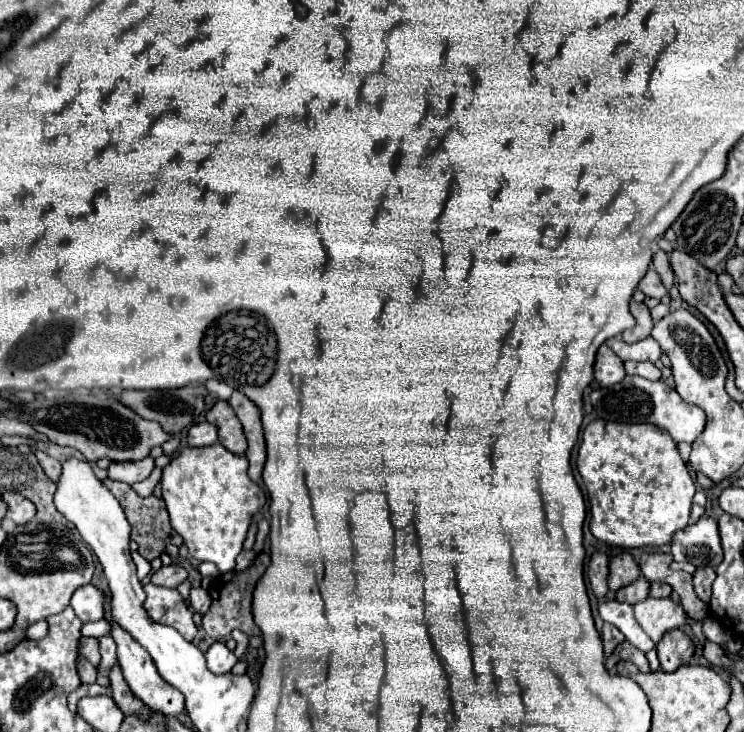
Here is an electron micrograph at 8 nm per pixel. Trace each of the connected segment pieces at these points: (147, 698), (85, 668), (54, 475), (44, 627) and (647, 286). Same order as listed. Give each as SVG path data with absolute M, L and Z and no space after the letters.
M112 622L112 632L110 636L116 640L118 644L118 662L124 674L124 680L128 682L130 690L134 692L134 696L138 696L138 700L142 700L152 712L162 712L166 716L178 716L184 712L184 696L174 690L170 684L166 684L162 680L162 676L158 676L158 670L154 668L154 662L150 660L148 652L144 652L144 648L140 648L132 636L128 632L124 632L122 628L116 626L116 622Z
M83 656L78 657L77 671L83 684L93 684L96 682L98 670Z
M34 452L34 454L36 454L36 458L38 458L38 462L40 462L42 470L50 476L50 480L52 480L54 484L58 484L60 474L62 474L62 464L60 464L58 460L50 458L50 456L48 456L48 454L44 454L44 452Z
M46 620L44 622L36 622L36 624L32 624L28 628L28 638L32 638L32 640L40 640L46 634L48 634L48 622Z
M650 266L650 270L646 272L646 276L640 280L640 284L638 284L638 288L646 294L646 296L652 296L652 298L662 298L662 296L666 296L668 294L668 290L664 288L664 284L662 284L662 280L656 276L656 272L654 272L654 268Z

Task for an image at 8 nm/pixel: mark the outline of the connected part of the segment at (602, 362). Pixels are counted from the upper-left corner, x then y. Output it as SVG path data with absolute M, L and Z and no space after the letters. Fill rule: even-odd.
M602 344L596 354L594 376L602 386L612 386L626 376L622 360L618 356L614 356L614 352L606 344Z

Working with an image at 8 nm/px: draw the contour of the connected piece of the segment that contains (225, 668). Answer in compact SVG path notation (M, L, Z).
M214 642L206 652L206 662L208 662L210 672L226 674L232 670L232 666L238 662L238 658L234 656L234 652L230 652L226 648L224 642Z

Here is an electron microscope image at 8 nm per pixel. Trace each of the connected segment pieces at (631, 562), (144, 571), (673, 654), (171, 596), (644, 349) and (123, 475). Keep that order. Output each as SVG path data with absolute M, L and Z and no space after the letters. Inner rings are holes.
M622 552L610 560L610 576L608 576L610 590L616 592L638 578L640 578L640 568L630 552Z
M138 551L131 553L132 560L136 564L137 575L140 580L145 578L151 571L151 564Z
M670 630L660 642L658 642L658 660L660 668L664 672L672 672L684 664L690 662L694 654L694 644L690 636L682 630Z
M146 584L144 592L146 592L144 608L146 608L148 616L154 622L174 626L186 640L192 642L196 636L196 624L192 620L192 612L186 608L186 602L180 596L180 592L168 590L164 586L154 586L154 584Z
M618 336L616 338L608 338L606 344L626 362L626 360L636 360L636 362L642 362L642 360L650 360L650 362L656 362L662 354L658 342L648 336L636 344L626 344L624 340L620 340Z
M144 458L140 462L114 462L108 468L108 478L126 482L126 484L134 484L134 482L144 480L146 474L152 472L152 468L154 468L152 458Z

